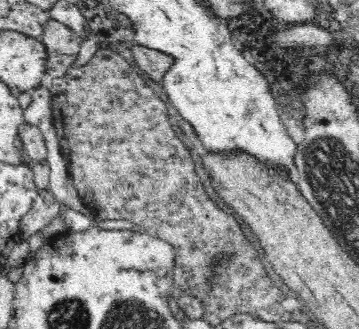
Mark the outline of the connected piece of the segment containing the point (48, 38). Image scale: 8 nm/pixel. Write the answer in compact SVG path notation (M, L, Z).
M50 19L39 39L47 49L47 78L63 78L77 60L81 38L68 26Z

